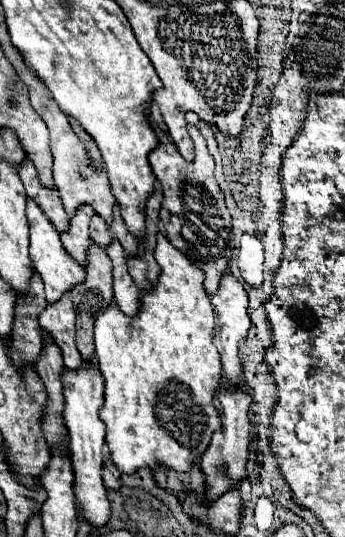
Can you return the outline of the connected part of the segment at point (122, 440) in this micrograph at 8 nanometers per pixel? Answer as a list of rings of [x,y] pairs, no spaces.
[[[157,234],[155,260],[161,266],[159,284],[141,298],[141,318],[129,322],[117,304],[95,320],[95,354],[105,380],[105,404],[99,418],[107,426],[107,446],[111,462],[123,474],[161,464],[175,472],[189,472],[211,442],[213,430],[221,428],[221,418],[213,406],[213,396],[221,384],[221,360],[213,346],[215,314],[203,288],[203,274],[171,242]]]

